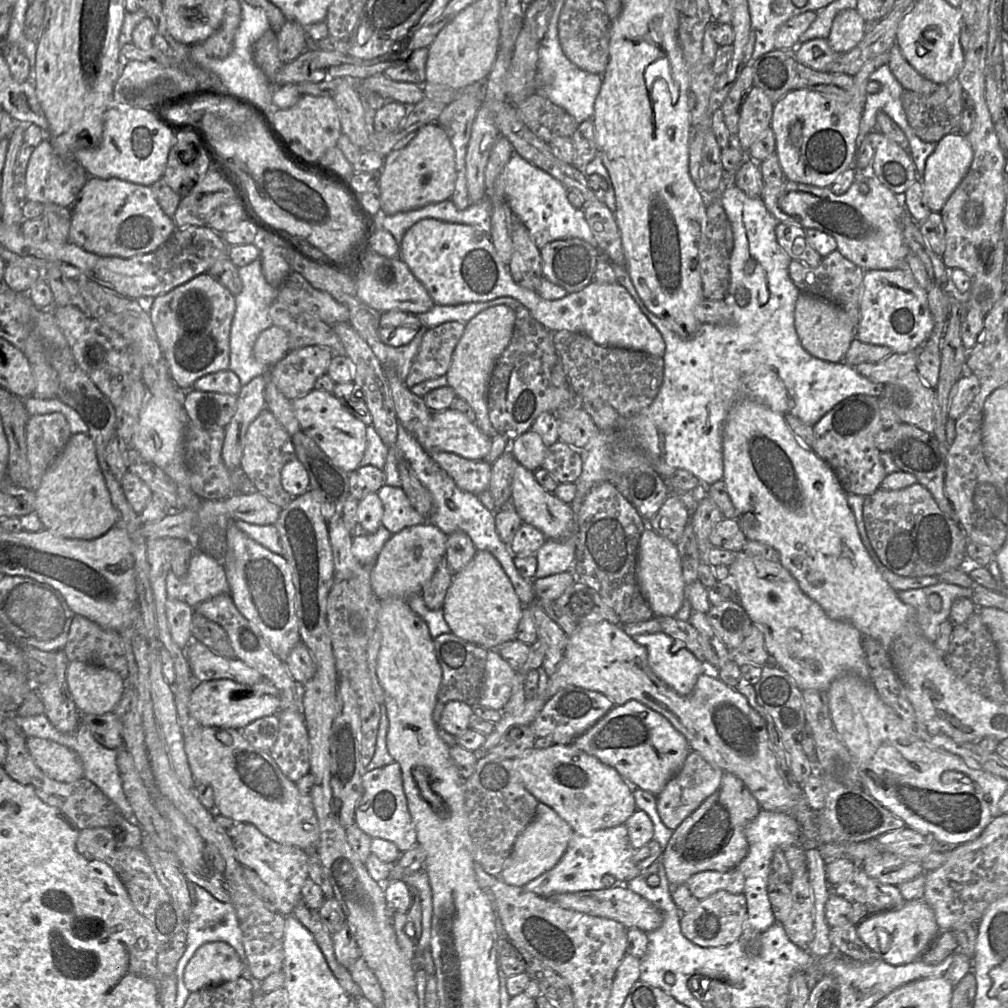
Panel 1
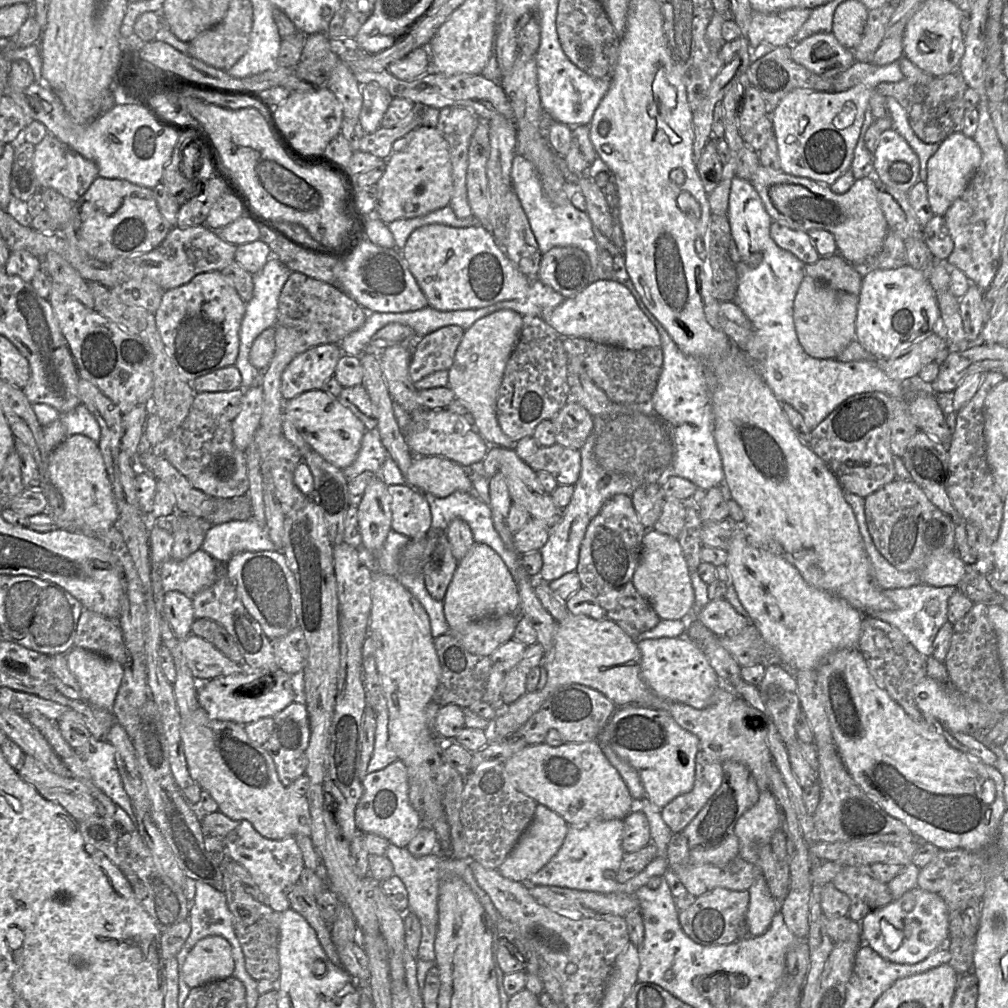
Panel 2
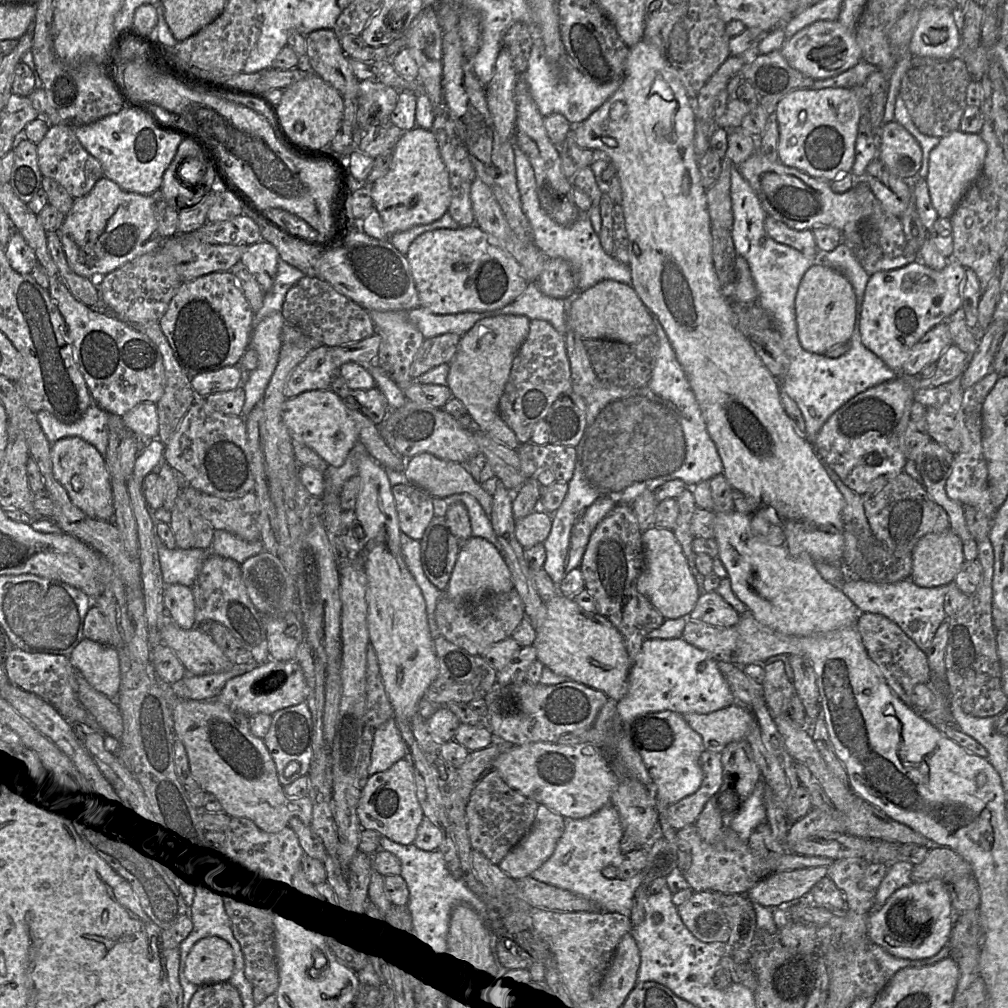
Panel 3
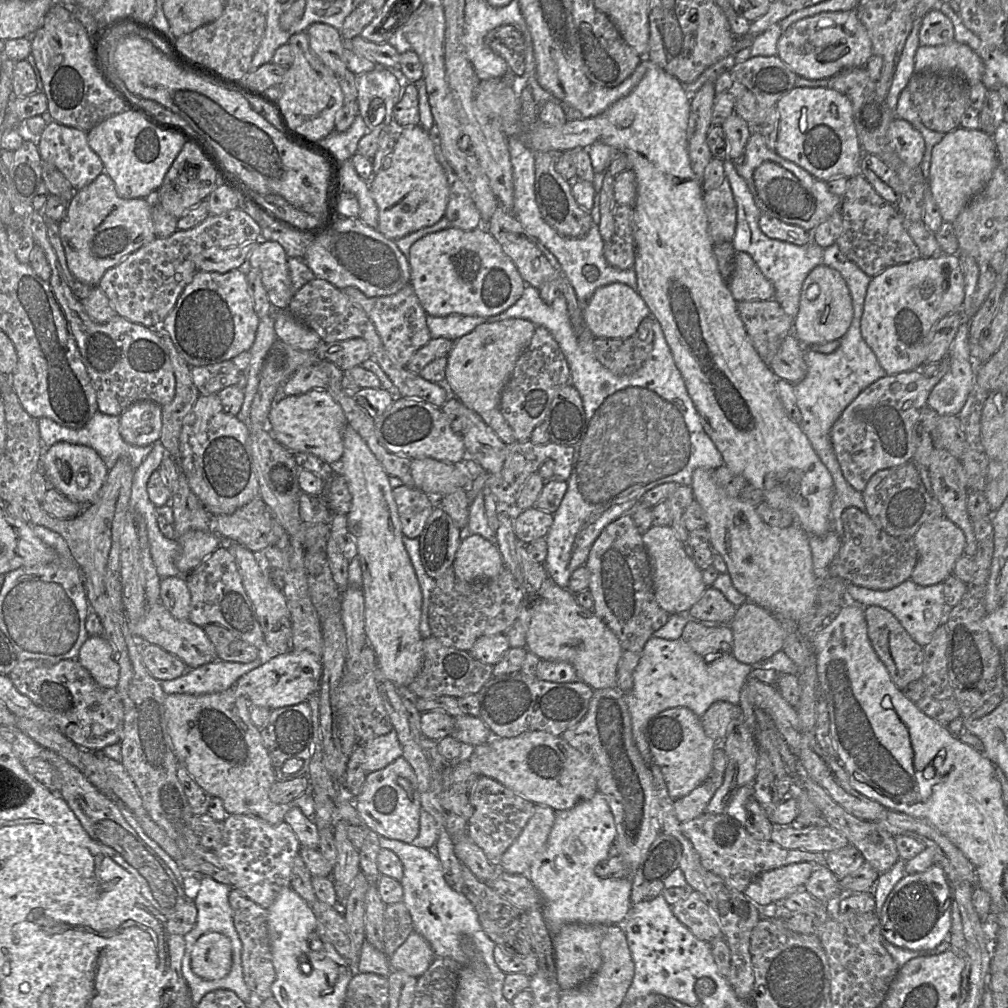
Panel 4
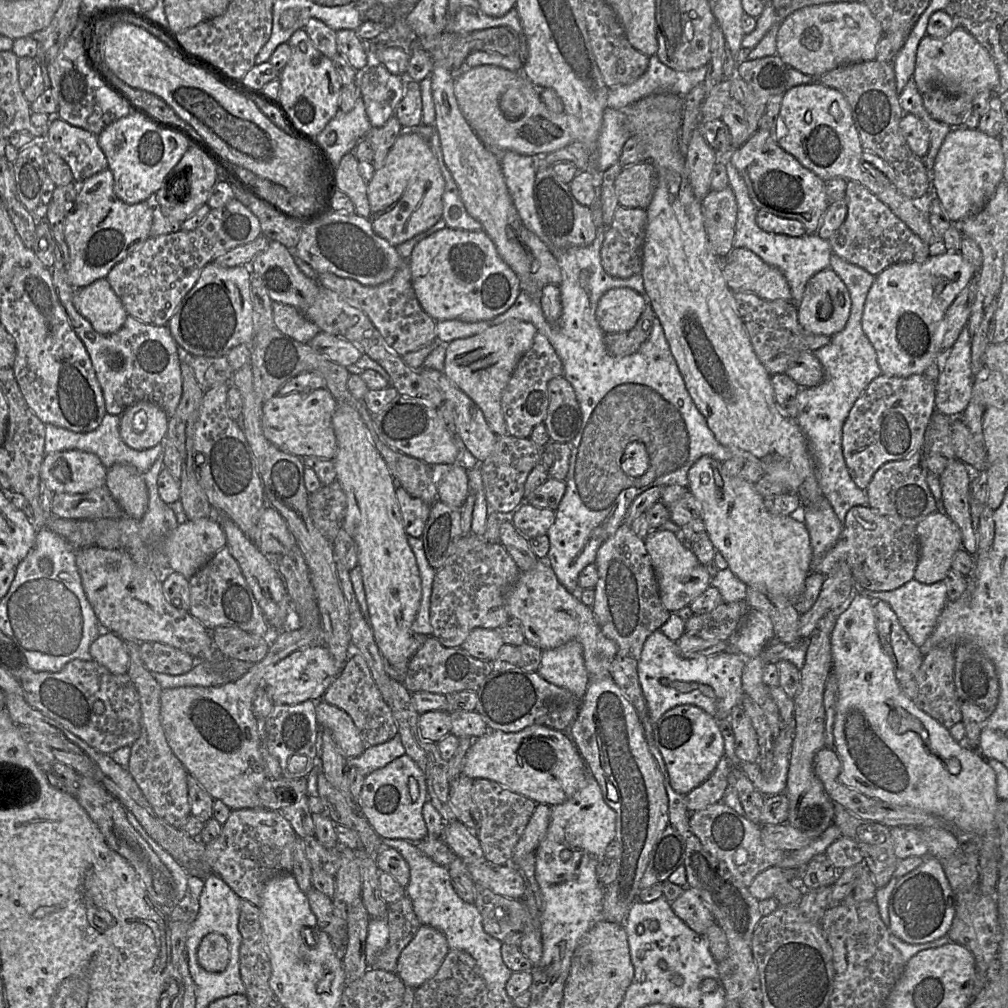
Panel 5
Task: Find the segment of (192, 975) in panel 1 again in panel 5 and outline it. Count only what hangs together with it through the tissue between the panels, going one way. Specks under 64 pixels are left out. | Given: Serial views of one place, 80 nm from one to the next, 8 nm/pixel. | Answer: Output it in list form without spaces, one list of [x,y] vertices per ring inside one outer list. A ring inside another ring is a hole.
[[[208,933],[199,944],[197,960],[199,965],[209,973],[223,972],[230,960],[228,940],[219,933]]]

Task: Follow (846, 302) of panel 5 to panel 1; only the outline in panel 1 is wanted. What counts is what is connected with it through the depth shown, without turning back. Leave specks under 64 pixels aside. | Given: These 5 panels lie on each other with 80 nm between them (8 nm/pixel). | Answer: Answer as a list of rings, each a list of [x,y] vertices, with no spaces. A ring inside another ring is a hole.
[[[804,293],[799,294],[795,305],[795,329],[802,347],[809,354],[832,363],[844,362],[851,341],[856,337],[855,326],[841,307]]]

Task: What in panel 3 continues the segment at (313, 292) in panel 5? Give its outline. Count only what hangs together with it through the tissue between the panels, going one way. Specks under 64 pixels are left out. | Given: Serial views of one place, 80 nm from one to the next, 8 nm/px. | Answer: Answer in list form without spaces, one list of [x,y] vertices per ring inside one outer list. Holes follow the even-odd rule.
[[[260,240],[249,245],[240,259],[240,263],[256,277],[263,292],[268,292],[277,273],[279,254],[276,248]]]

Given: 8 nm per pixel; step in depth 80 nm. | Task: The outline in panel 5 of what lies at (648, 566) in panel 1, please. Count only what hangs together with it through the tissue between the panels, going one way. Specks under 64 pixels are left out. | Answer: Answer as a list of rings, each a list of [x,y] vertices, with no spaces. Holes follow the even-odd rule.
[[[652,529],[644,539],[656,574],[660,599],[671,613],[689,606],[711,585],[711,577],[692,550],[683,544],[681,536],[664,529]]]

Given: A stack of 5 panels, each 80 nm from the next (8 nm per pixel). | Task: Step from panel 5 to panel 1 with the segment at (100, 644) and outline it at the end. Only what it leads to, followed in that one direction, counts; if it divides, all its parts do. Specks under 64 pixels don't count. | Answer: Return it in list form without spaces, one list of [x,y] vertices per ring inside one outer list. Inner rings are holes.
[[[79,661],[68,662],[67,689],[81,714],[113,712],[124,687],[124,680],[112,670]]]

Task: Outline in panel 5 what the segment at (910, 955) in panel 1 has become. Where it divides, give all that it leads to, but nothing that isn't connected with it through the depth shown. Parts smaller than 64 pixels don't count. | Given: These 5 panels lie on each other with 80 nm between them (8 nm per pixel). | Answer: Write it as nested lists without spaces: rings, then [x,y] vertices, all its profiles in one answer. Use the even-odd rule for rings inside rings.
[[[927,855],[923,863],[900,878],[890,896],[891,935],[909,944],[924,944],[948,934],[956,913],[956,899],[941,860]]]

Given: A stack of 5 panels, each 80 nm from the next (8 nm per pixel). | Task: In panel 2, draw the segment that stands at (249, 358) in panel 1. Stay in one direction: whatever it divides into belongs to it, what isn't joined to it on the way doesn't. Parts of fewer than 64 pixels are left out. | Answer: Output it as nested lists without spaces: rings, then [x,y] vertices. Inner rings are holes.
[[[272,254],[263,268],[252,274],[253,297],[246,303],[245,314],[239,330],[239,352],[234,364],[242,377],[240,389],[248,389],[253,386],[261,374],[260,370],[256,369],[249,361],[250,350],[256,338],[264,330],[275,326],[278,316],[278,299],[285,282],[291,274],[291,271]]]

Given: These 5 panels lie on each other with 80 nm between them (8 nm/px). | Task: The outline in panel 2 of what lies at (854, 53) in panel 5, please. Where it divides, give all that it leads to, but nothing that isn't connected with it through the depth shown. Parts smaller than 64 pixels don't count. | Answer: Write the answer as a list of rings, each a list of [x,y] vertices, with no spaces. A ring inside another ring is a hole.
[[[818,32],[790,46],[797,64],[826,78],[836,77],[856,61],[854,51],[842,46],[832,32]]]

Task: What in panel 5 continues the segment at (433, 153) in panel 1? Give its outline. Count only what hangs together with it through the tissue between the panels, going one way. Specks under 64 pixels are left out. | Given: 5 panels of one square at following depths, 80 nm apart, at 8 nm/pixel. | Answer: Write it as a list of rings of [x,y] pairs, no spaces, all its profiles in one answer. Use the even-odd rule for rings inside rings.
[[[403,130],[382,167],[375,170],[367,183],[368,219],[374,233],[396,247],[427,231],[442,218],[444,188],[444,178],[429,140],[415,130]]]

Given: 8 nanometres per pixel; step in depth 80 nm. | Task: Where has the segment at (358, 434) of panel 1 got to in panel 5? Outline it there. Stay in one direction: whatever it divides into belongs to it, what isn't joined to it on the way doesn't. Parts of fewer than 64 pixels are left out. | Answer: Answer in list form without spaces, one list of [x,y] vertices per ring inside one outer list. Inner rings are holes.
[[[326,387],[310,392],[276,394],[262,407],[264,436],[286,453],[300,458],[317,457],[333,461],[337,454],[337,440],[332,417],[337,406],[337,401]]]

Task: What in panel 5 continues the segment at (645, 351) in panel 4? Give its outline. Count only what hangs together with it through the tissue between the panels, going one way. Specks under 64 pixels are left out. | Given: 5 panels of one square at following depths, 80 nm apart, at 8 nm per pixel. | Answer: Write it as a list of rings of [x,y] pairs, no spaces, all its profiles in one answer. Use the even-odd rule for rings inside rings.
[[[648,303],[638,322],[631,330],[606,334],[604,343],[610,355],[624,357],[637,352],[648,340],[655,318],[656,315],[650,303]]]

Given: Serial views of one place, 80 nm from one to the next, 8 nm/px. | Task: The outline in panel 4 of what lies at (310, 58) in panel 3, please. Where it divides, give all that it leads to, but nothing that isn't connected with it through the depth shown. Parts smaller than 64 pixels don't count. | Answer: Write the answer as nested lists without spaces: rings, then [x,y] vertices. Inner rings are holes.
[[[315,22],[307,29],[309,45],[315,55],[335,74],[347,69],[344,60],[344,39],[339,30],[331,25]]]

